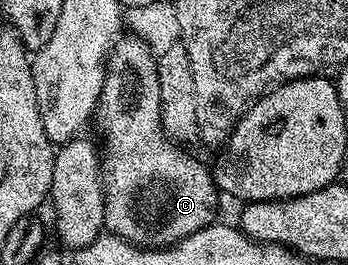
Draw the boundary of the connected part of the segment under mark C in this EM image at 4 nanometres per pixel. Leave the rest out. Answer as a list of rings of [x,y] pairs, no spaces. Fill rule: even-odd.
[[[124,36],[112,48],[106,59],[106,72],[116,72],[122,64],[138,64],[142,76],[144,98],[138,102],[116,102],[116,80],[105,73],[100,102],[96,105],[94,126],[104,137],[102,142],[102,181],[104,183],[104,230],[116,237],[145,248],[163,248],[181,242],[186,236],[213,225],[218,191],[209,167],[187,154],[164,132],[160,119],[159,76],[156,71],[157,55],[152,47],[137,36]]]

